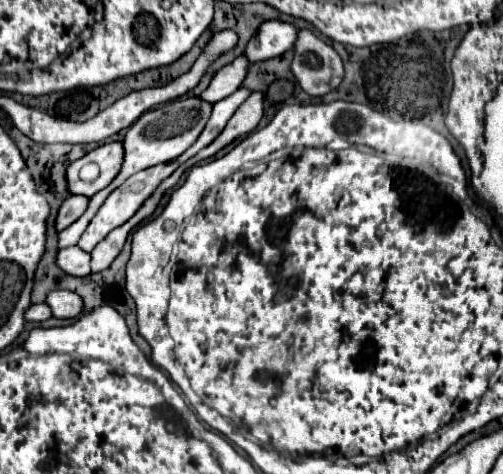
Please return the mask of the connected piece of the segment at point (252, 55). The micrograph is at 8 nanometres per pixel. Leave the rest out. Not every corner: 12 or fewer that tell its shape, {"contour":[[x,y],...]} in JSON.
{"contour":[[267,20],[249,40],[251,62],[283,56],[299,30]]}

